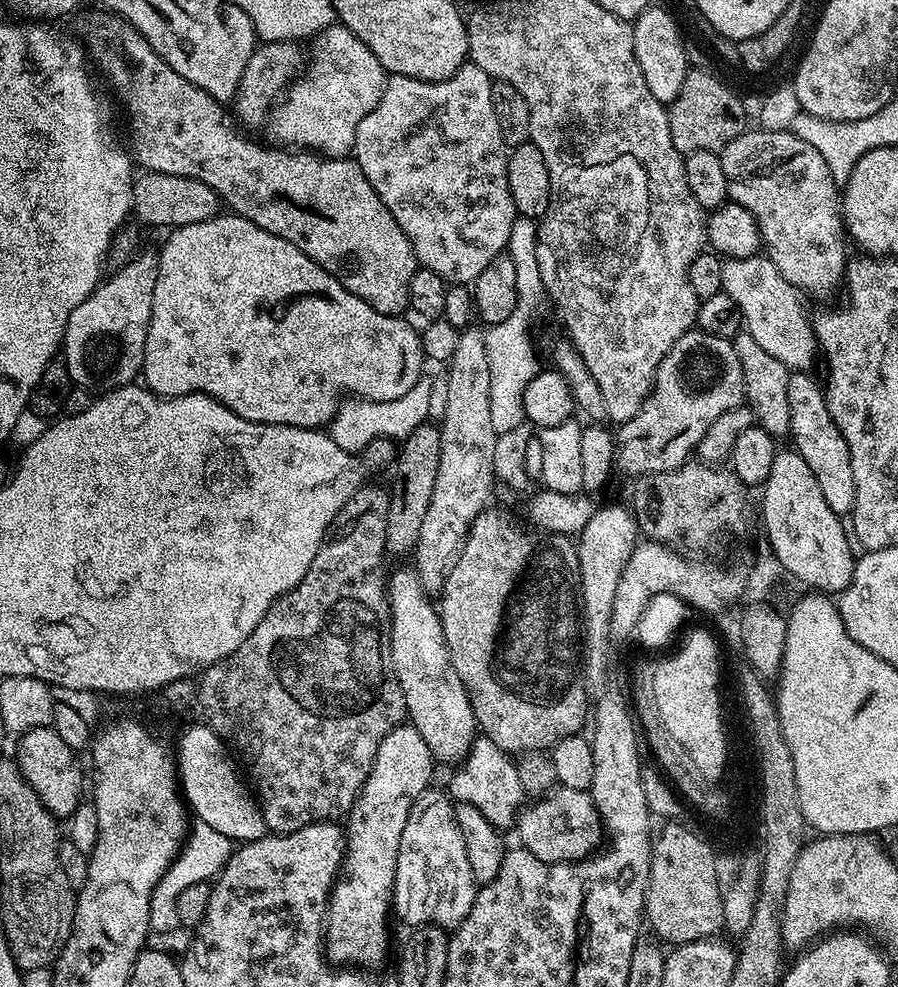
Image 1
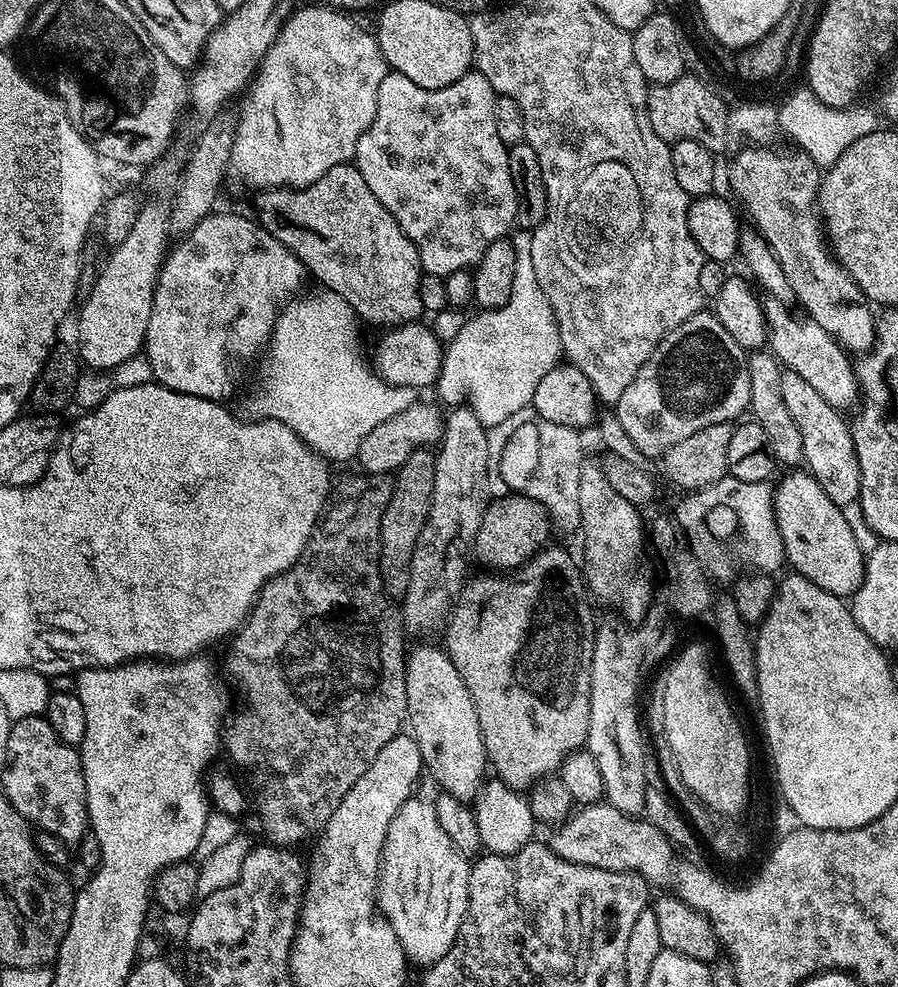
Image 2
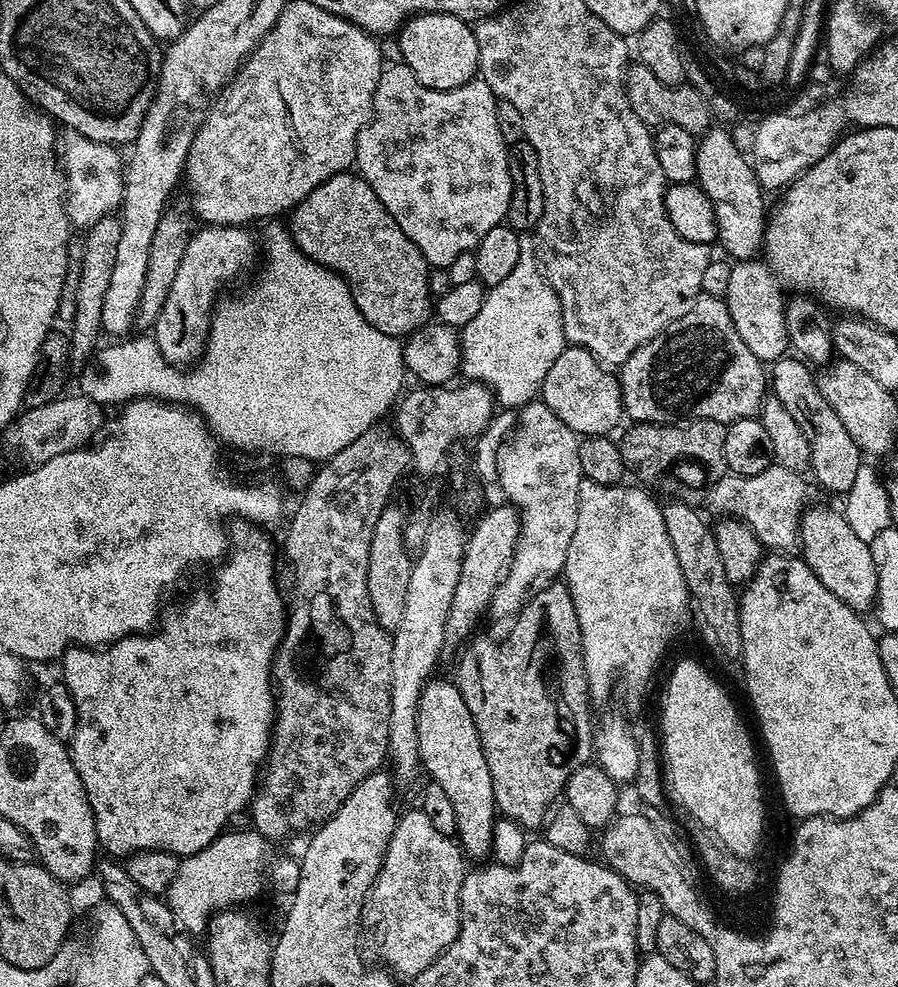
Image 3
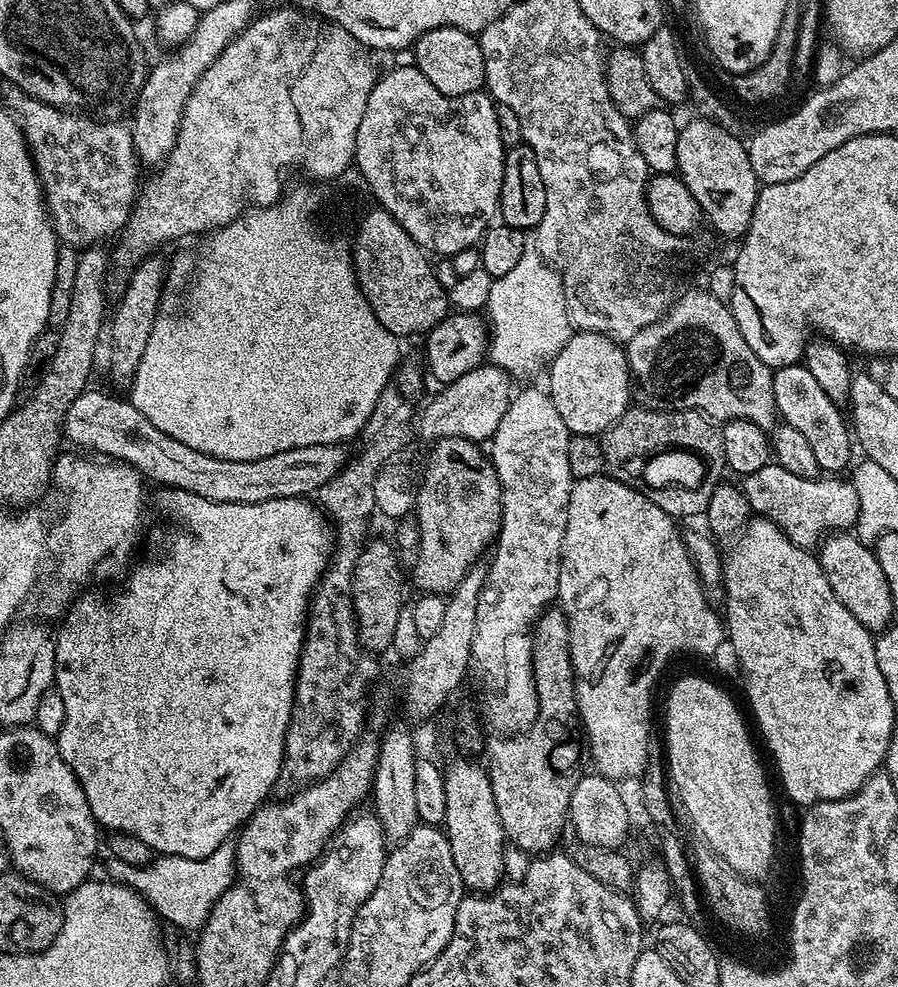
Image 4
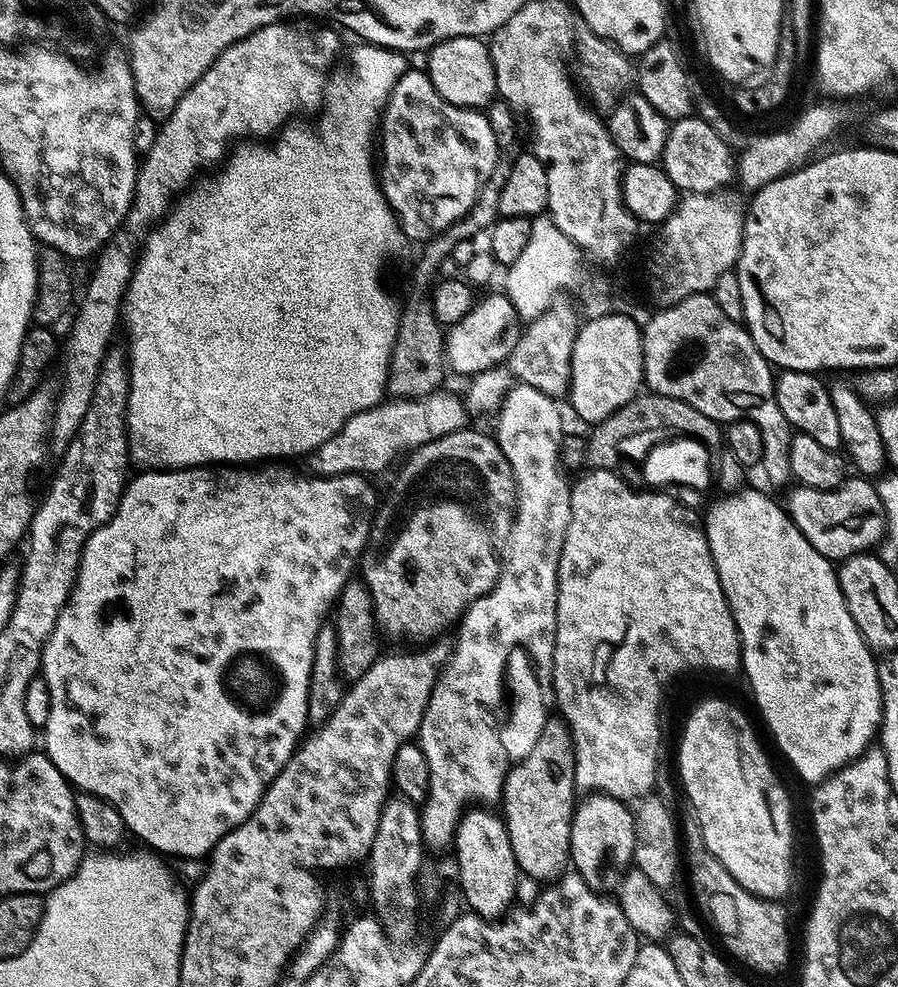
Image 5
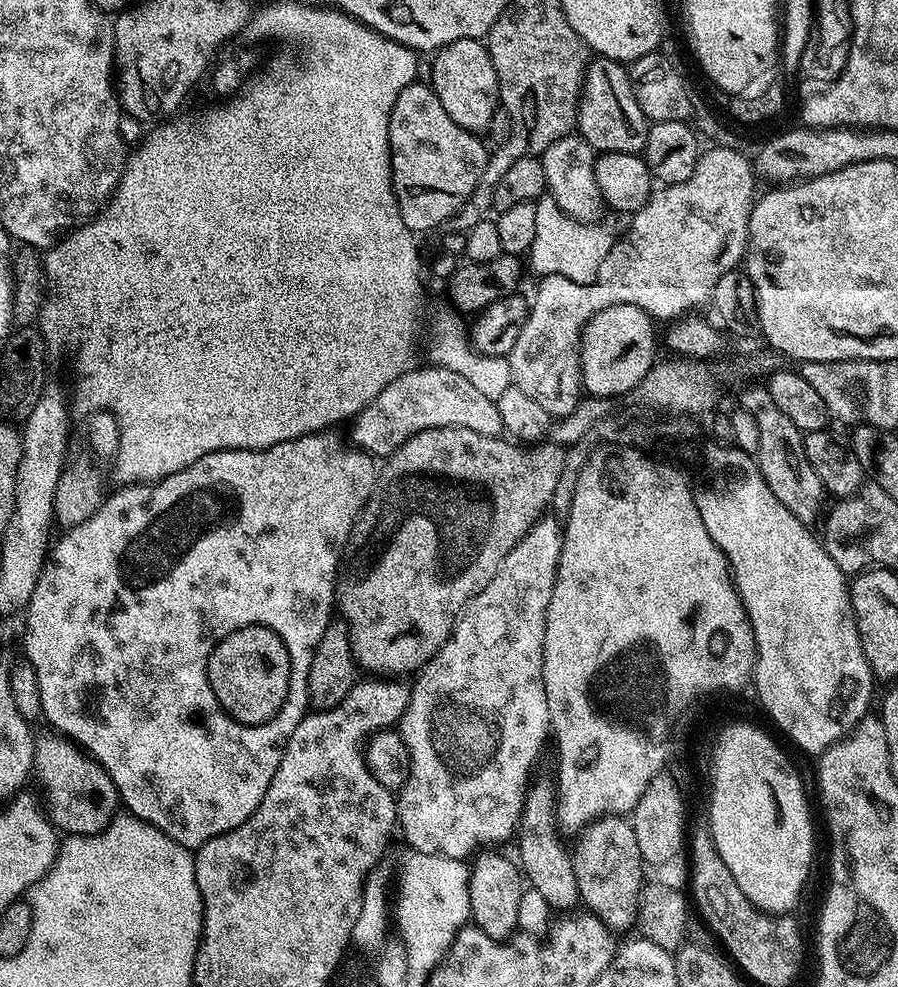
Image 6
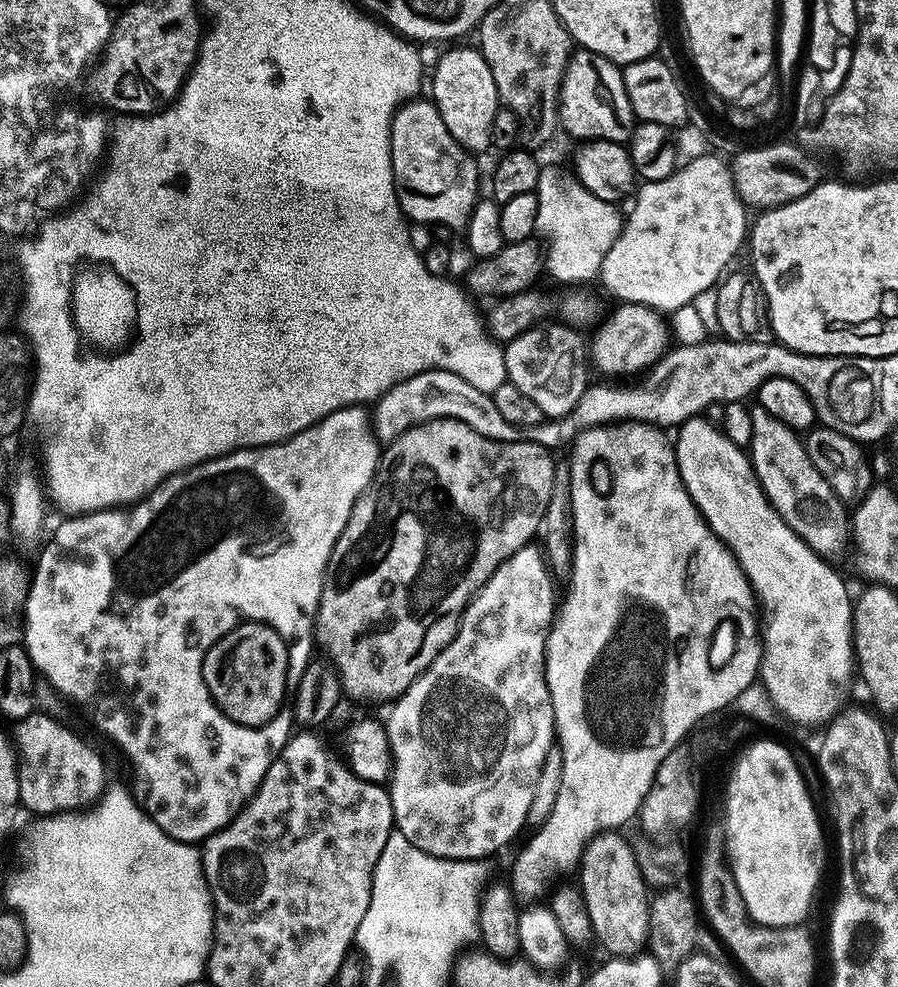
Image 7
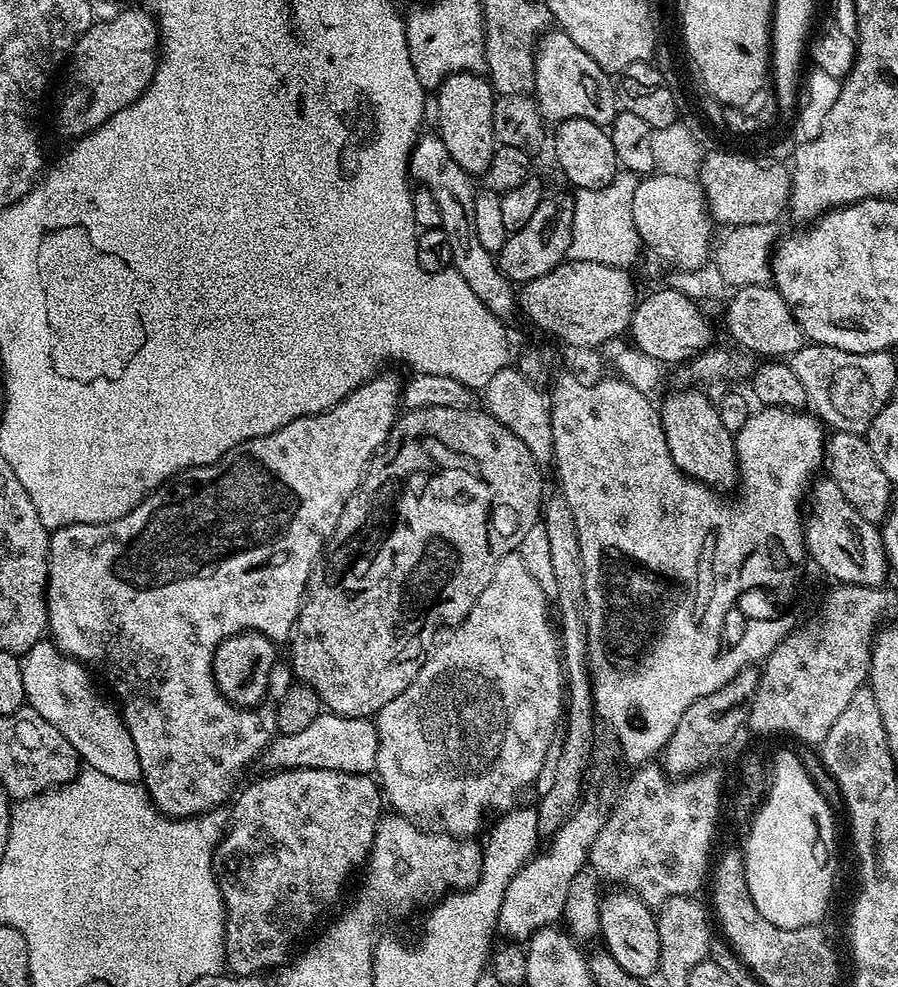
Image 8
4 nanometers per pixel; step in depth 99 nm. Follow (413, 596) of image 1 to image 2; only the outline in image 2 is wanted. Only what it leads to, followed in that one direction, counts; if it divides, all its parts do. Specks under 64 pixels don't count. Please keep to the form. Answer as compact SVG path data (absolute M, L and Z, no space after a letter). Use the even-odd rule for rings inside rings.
M420 642L416 649L409 651L406 656L406 663L404 665L404 681L406 682L406 698L408 699L408 718L407 723L410 725L410 734L413 738L418 742L418 750L422 754L422 758L424 759L424 767L426 769L427 775L432 775L434 779L437 780L441 785L439 786L443 791L449 792L451 796L454 798L458 798L459 800L463 800L465 802L475 801L476 797L480 793L480 789L486 780L486 775L484 775L484 768L486 772L486 765L488 764L488 755L486 754L486 750L484 749L484 739L482 738L482 730L478 726L478 710L474 710L474 698L470 698L470 690L466 690L466 682L462 682L462 674L458 674L458 670L454 670L454 662L449 658L447 651L443 647L435 648L434 645L428 644L432 642Z

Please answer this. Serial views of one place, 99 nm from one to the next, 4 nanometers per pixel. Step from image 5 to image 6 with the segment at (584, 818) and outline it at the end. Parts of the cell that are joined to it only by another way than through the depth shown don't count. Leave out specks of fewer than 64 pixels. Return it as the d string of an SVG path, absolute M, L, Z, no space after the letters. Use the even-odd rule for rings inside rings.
M604 816L601 820L593 820L575 840L576 849L573 847L570 855L583 907L594 913L614 934L621 934L628 927L631 929L636 923L646 871L631 823L624 816Z

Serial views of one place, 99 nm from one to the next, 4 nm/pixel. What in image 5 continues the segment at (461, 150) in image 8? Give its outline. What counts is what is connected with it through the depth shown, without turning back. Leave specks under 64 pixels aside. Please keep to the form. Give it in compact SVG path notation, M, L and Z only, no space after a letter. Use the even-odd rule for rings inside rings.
M459 36L432 45L427 49L426 71L434 90L459 108L487 109L497 99L496 71L488 53L488 44L479 36Z

